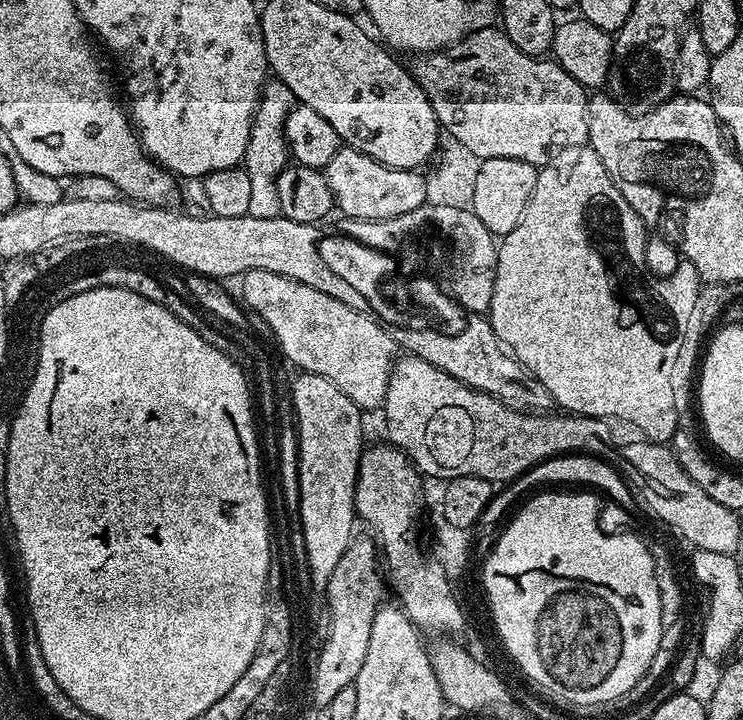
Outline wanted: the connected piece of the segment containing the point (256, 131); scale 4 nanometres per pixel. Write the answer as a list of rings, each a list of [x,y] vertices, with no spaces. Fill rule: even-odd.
[[[272,78],[262,89],[260,104],[252,119],[250,142],[246,146],[246,154],[242,161],[245,172],[250,174],[250,210],[249,216],[254,218],[274,218],[280,215],[280,203],[276,193],[278,174],[289,163],[288,143],[284,140],[284,123],[294,107],[292,91],[279,78]]]

